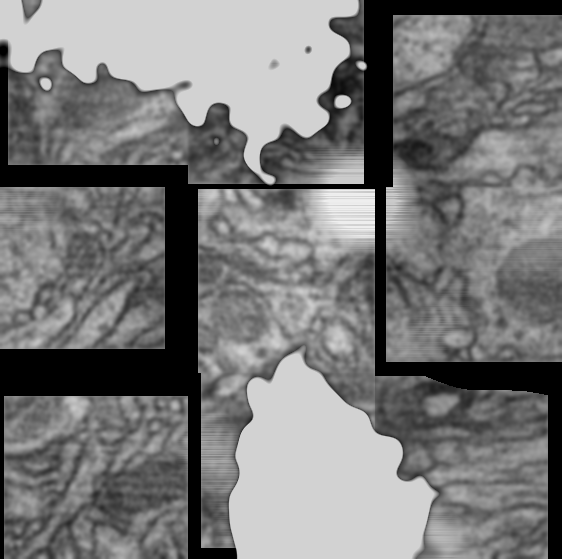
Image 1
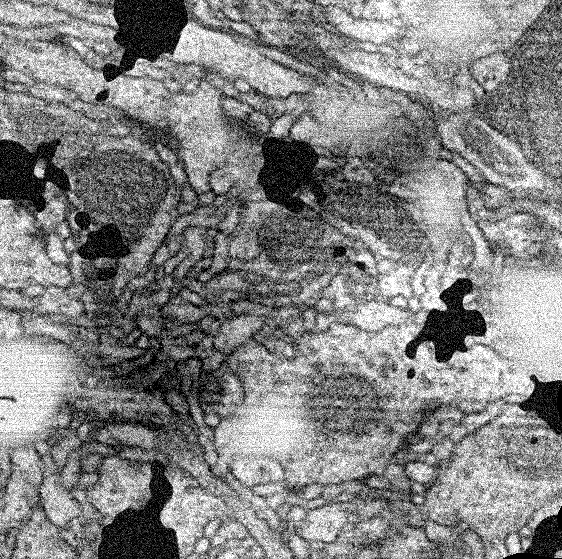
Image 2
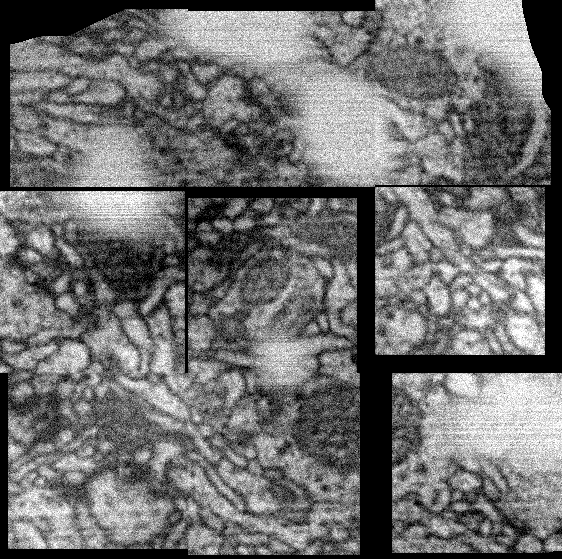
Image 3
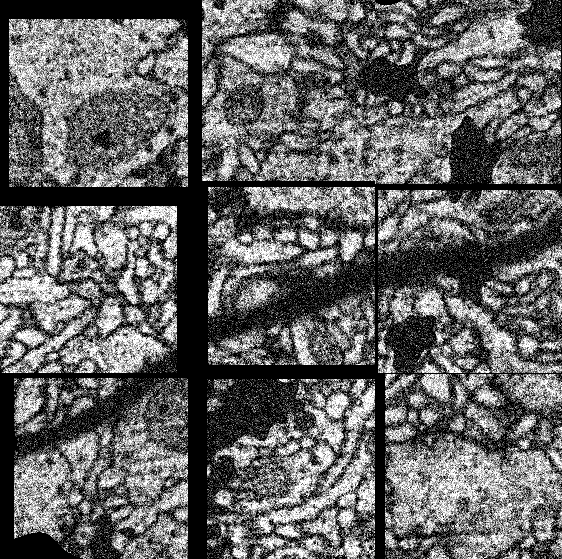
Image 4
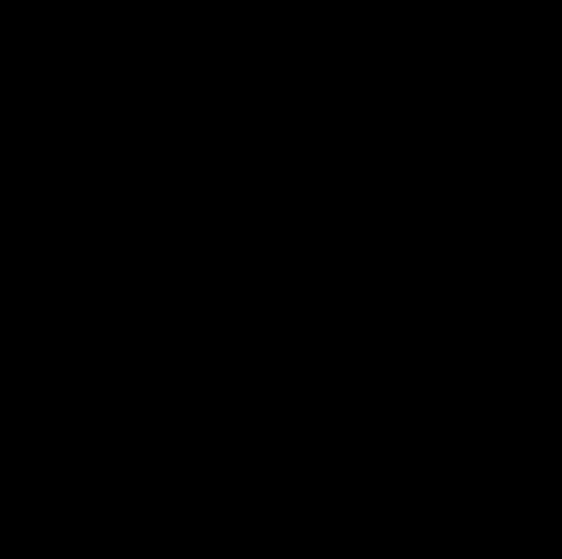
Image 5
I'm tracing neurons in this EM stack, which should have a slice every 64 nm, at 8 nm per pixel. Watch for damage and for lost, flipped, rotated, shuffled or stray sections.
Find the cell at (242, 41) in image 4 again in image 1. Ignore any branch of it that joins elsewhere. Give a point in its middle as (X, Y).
(409, 102)

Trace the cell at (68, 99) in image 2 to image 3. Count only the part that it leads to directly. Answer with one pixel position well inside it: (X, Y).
(32, 143)

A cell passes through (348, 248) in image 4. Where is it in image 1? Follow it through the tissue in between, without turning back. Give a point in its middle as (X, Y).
(286, 276)

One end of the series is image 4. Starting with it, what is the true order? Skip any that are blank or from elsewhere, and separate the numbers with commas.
4, 3, 1, 2

